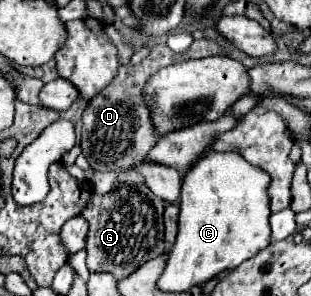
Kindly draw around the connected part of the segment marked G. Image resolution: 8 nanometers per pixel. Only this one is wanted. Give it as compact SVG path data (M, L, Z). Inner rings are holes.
M129 190L119 194L93 194L87 208L83 210L89 222L87 234L87 268L89 272L109 272L115 280L123 280L133 274L141 264L161 256L165 252L163 244L163 206L165 202L155 194L133 194L141 202L131 204Z

